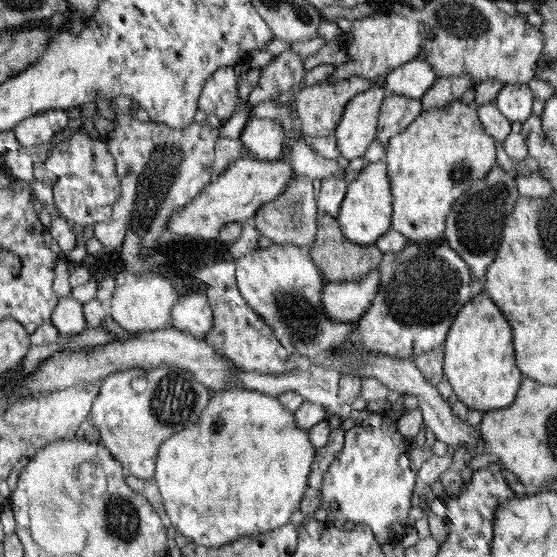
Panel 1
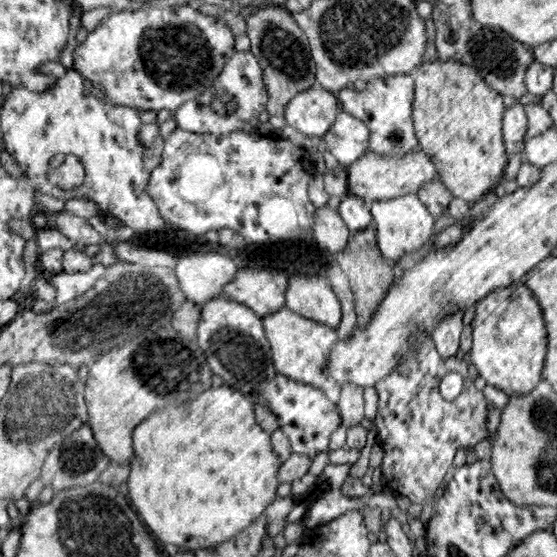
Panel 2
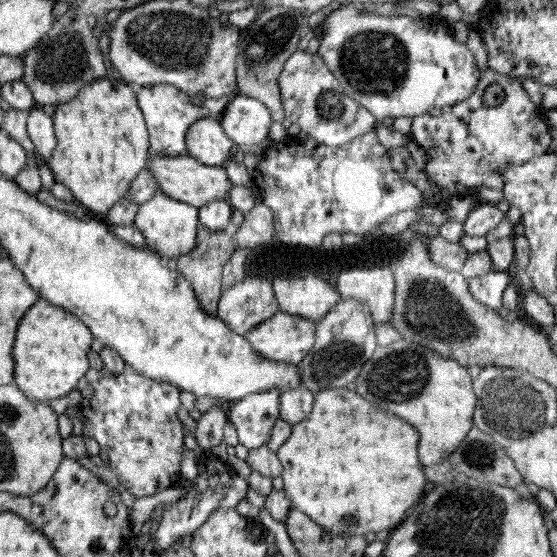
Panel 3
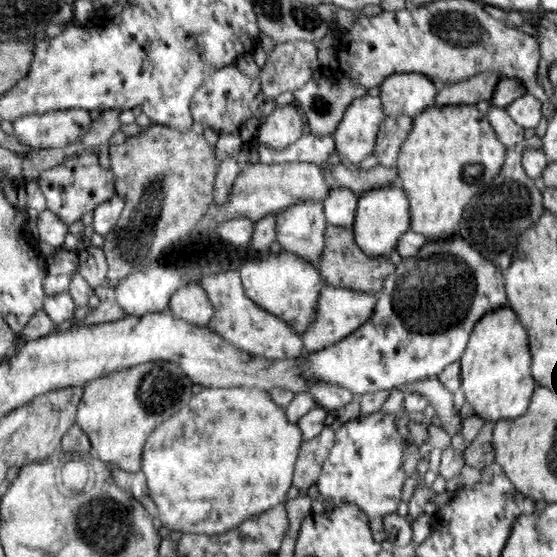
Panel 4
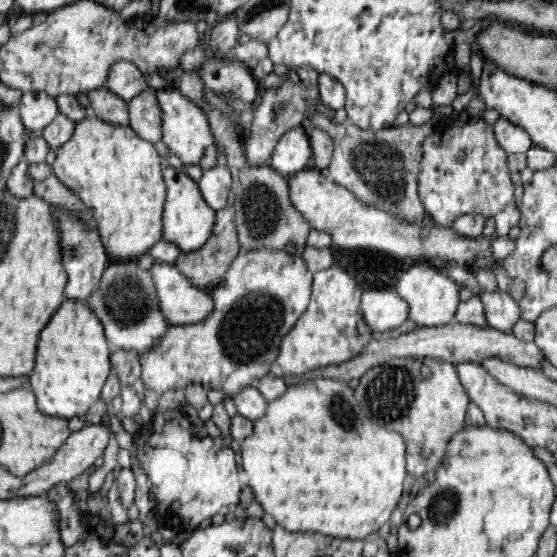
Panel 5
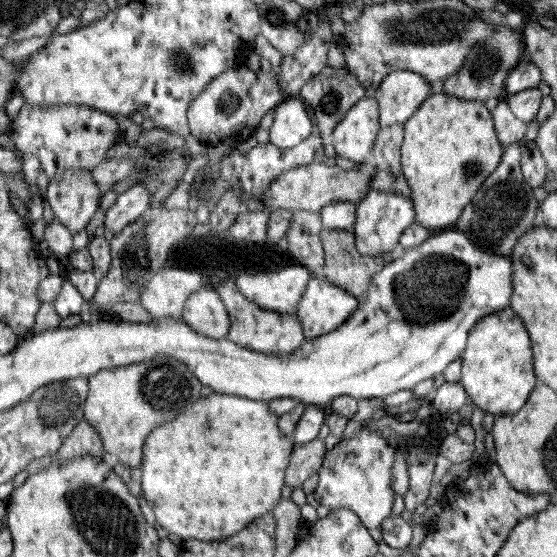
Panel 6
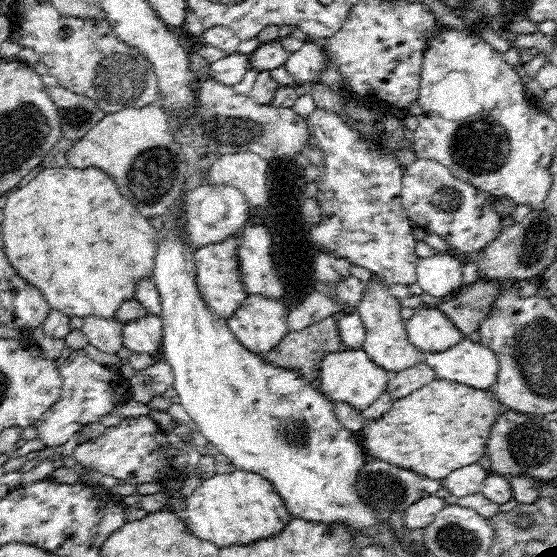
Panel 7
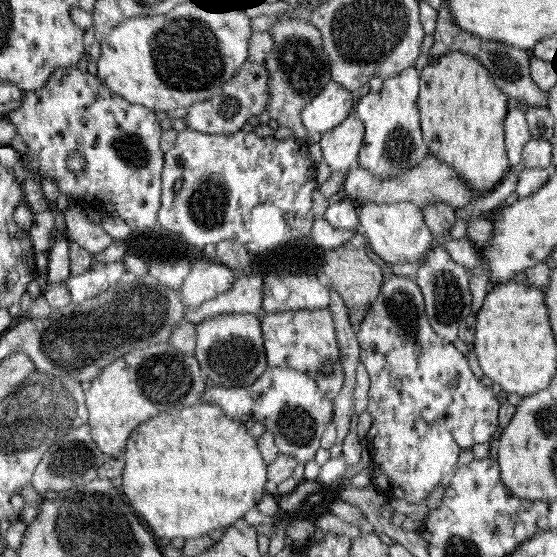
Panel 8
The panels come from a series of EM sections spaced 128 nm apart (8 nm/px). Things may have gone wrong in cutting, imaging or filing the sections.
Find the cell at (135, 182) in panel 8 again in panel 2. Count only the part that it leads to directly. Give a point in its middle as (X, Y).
(72, 121)

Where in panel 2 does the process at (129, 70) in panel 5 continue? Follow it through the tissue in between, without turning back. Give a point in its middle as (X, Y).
(387, 108)

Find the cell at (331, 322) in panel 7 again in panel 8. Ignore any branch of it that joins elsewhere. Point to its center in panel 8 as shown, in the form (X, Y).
(350, 271)

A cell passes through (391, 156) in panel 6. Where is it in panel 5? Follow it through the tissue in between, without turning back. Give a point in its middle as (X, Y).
(143, 116)

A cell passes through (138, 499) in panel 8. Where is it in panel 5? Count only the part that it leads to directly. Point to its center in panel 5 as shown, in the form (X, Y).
(314, 465)

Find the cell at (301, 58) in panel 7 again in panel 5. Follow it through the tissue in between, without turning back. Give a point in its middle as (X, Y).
(461, 171)

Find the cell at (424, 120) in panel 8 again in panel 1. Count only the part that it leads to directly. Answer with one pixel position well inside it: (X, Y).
(441, 154)

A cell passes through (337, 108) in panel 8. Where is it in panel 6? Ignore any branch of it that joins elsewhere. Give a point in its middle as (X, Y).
(292, 126)

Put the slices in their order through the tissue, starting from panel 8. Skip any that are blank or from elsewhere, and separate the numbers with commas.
8, 2, 3, 7, 6, 4, 1, 5

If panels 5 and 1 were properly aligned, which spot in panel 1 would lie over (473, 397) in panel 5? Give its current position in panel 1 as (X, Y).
(90, 404)

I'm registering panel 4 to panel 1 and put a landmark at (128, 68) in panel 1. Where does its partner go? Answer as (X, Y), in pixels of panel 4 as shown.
(133, 70)

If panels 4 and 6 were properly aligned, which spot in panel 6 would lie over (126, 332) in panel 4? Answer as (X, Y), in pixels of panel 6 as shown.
(132, 334)

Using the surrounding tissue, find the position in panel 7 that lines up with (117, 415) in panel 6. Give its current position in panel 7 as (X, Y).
(115, 138)

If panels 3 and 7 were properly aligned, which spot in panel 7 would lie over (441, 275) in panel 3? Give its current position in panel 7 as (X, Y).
(251, 115)

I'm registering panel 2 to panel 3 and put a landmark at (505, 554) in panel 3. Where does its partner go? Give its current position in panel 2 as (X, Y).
(60, 554)

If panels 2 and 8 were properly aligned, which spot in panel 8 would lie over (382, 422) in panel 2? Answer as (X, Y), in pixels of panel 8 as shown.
(377, 418)

